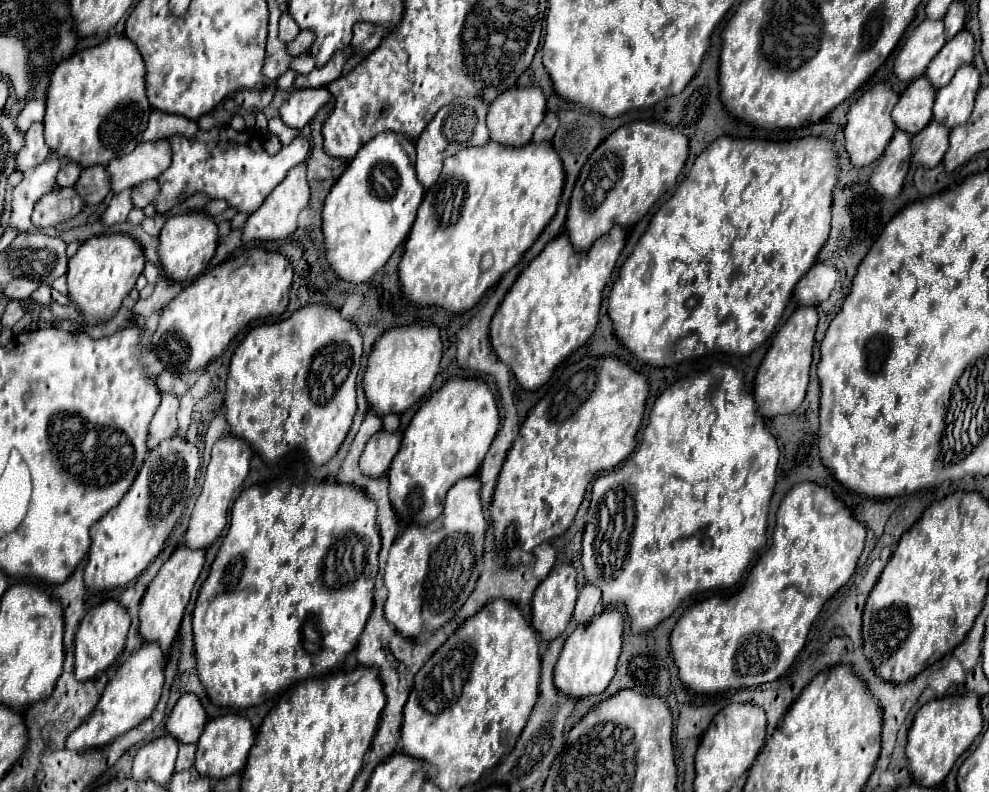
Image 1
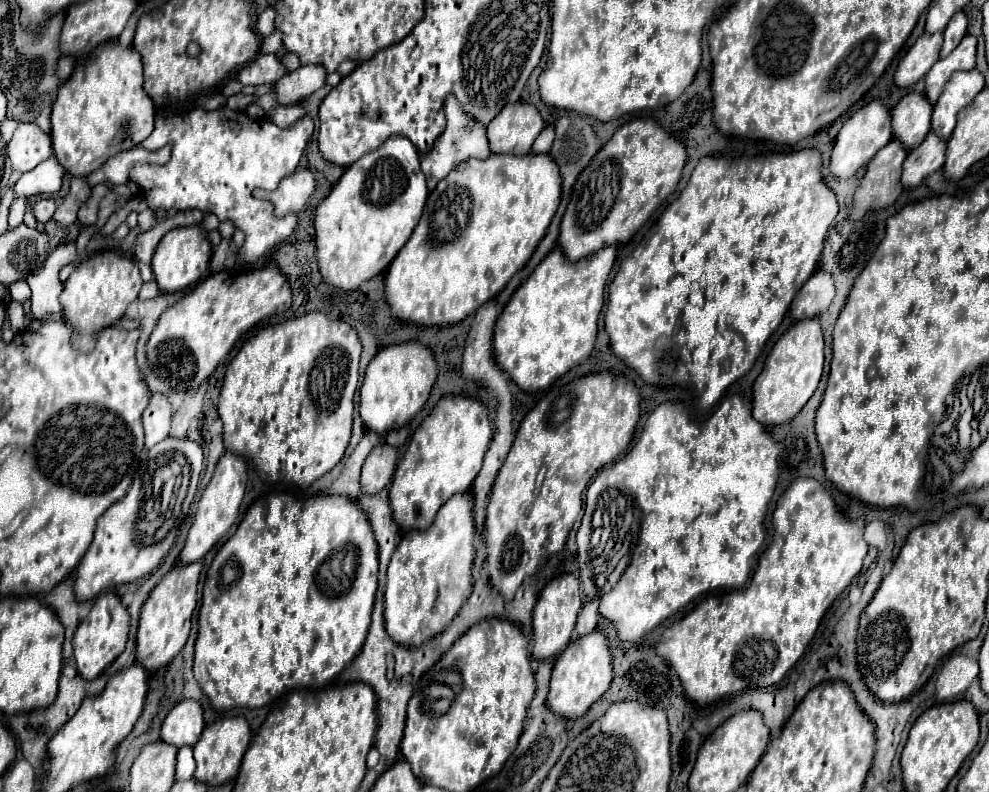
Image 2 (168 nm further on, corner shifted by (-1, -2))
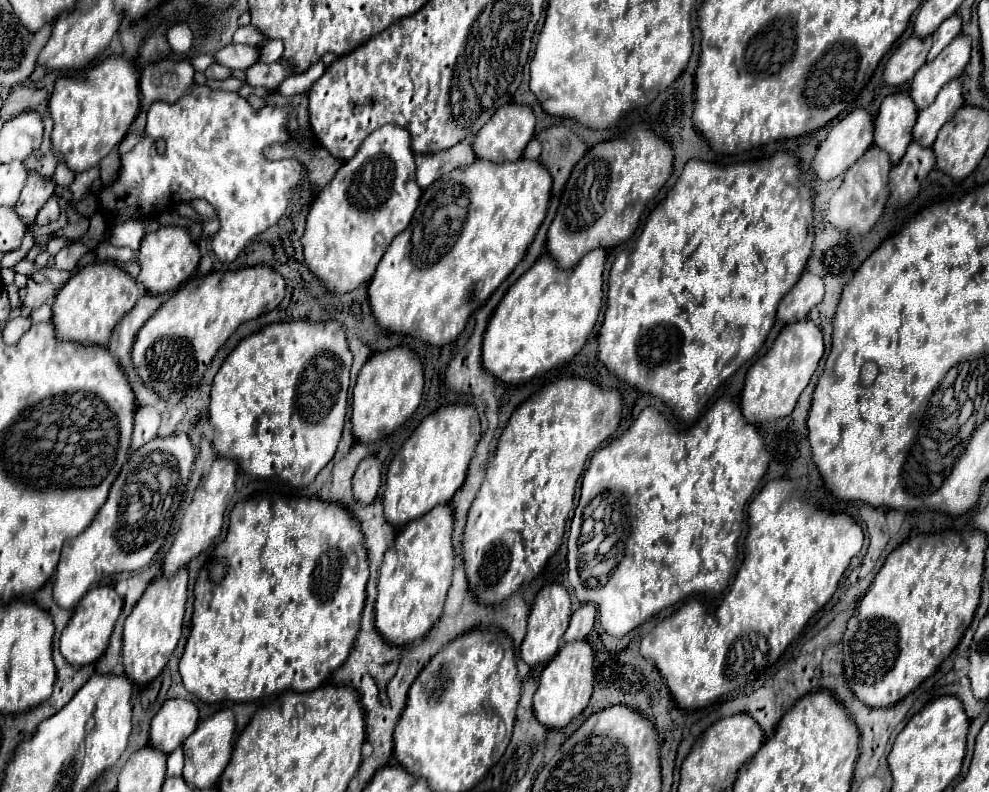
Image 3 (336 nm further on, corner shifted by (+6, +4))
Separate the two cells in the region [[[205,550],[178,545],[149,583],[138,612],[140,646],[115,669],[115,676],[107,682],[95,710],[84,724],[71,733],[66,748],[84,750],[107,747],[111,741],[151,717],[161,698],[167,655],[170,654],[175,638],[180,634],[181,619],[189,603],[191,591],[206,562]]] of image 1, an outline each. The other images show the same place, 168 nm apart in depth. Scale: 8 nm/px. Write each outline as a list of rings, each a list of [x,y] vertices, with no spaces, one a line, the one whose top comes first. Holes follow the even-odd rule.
[[[184,544],[178,545],[169,559],[161,566],[153,581],[149,583],[141,599],[138,612],[138,630],[141,641],[156,642],[166,655],[170,654],[172,644],[180,634],[181,619],[189,603],[191,591],[206,562],[205,550],[189,549]]]
[[[141,641],[140,646],[115,669],[115,676],[107,682],[95,710],[84,724],[71,733],[66,748],[84,750],[107,747],[111,741],[127,733],[129,729],[146,722],[161,698],[167,660],[167,655],[156,642]]]

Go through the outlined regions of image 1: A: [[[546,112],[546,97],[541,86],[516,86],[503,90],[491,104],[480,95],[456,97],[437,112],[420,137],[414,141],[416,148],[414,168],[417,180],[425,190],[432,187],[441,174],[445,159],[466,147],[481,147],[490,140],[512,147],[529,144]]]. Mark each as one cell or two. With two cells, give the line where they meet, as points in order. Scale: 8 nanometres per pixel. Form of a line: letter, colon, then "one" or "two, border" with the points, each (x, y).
A: two, border (490, 104), (485, 115), (485, 123), (490, 139)

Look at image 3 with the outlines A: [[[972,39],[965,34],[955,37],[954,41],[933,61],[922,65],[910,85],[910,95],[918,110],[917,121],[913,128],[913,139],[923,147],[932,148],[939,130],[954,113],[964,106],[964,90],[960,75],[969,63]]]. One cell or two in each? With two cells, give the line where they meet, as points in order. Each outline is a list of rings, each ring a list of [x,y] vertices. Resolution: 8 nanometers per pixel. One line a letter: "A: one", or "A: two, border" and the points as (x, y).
A: two, border (959, 78), (956, 77), (949, 80), (925, 108), (918, 110)

